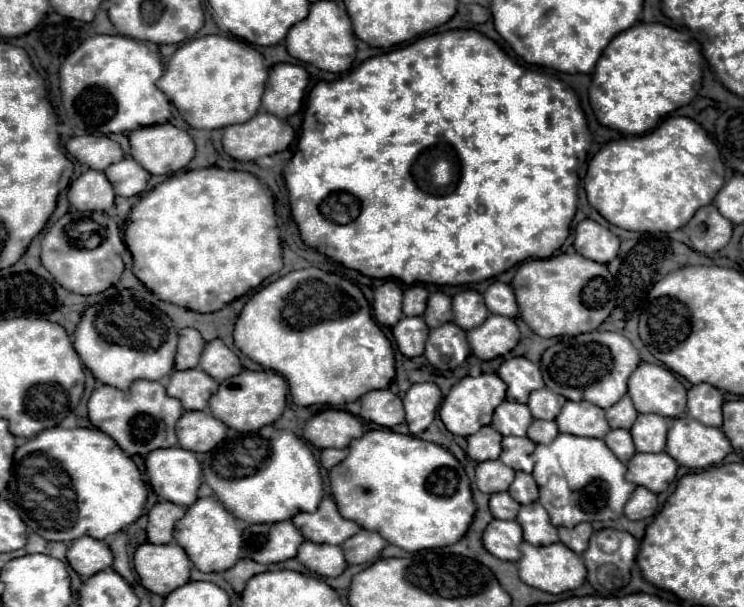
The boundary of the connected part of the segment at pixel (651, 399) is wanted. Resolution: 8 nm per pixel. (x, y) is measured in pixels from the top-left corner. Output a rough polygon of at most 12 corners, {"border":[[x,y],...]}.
{"border":[[662,365],[628,379],[638,413],[686,413],[684,385]]}

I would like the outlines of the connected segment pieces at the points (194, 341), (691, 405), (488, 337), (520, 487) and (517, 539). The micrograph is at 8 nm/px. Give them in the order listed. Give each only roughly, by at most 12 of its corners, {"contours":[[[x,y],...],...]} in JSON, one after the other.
{"contours":[[[182,329],[174,369],[194,369],[206,341],[196,329]],[[708,383],[688,389],[688,415],[722,425],[722,393]],[[490,315],[466,333],[478,359],[510,353],[520,339],[516,323]],[[518,471],[510,493],[518,503],[538,499],[532,475]],[[494,519],[484,547],[502,561],[518,561],[522,529]]]}

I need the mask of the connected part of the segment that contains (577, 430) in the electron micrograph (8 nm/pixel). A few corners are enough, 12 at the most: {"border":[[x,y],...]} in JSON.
{"border":[[566,401],[556,417],[560,433],[604,437],[604,409]]}

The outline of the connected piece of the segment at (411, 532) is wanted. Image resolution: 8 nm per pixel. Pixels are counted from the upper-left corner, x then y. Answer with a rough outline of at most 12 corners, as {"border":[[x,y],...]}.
{"border":[[372,429],[330,469],[342,517],[404,551],[474,517],[460,461]]}

